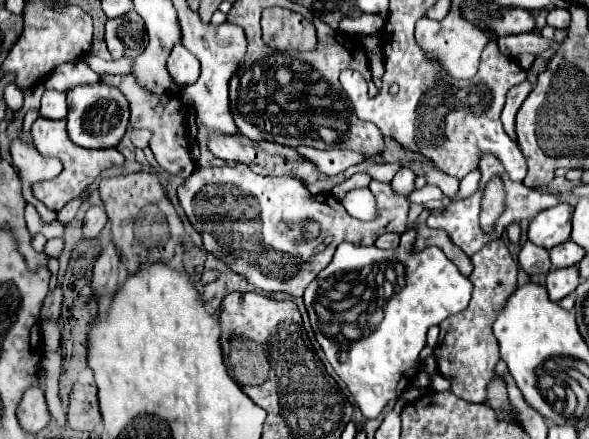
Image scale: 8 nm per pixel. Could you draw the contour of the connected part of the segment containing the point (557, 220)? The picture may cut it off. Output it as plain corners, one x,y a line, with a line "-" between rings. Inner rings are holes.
559,203
537,213
529,223
529,241
545,249
565,243
571,235
571,215
573,207
569,203

